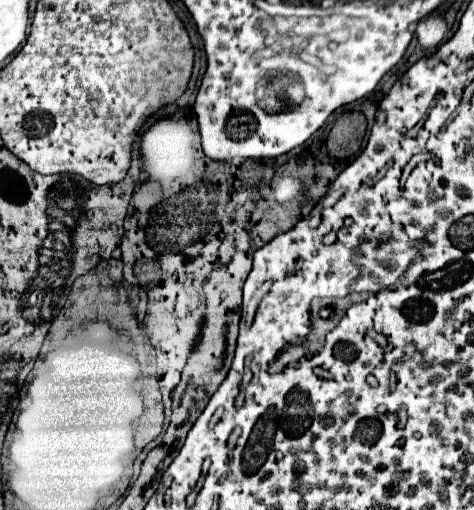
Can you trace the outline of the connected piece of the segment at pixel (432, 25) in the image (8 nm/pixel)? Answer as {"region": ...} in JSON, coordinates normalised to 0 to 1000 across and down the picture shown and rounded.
{"region":[[[897,35],[880,51],[880,78],[892,98],[918,98],[943,63],[935,35]]]}

